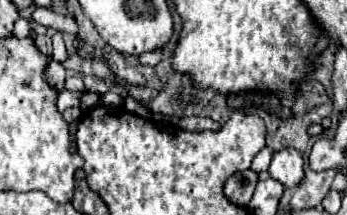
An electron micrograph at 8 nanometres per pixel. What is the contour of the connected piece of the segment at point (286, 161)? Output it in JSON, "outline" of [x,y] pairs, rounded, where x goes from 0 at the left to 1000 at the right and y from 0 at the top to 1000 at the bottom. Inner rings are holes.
{"outline":[[[813,688],[790,707],[784,753],[778,753],[778,819],[818,865],[853,865],[876,828],[876,744],[870,716],[853,688]]]}

